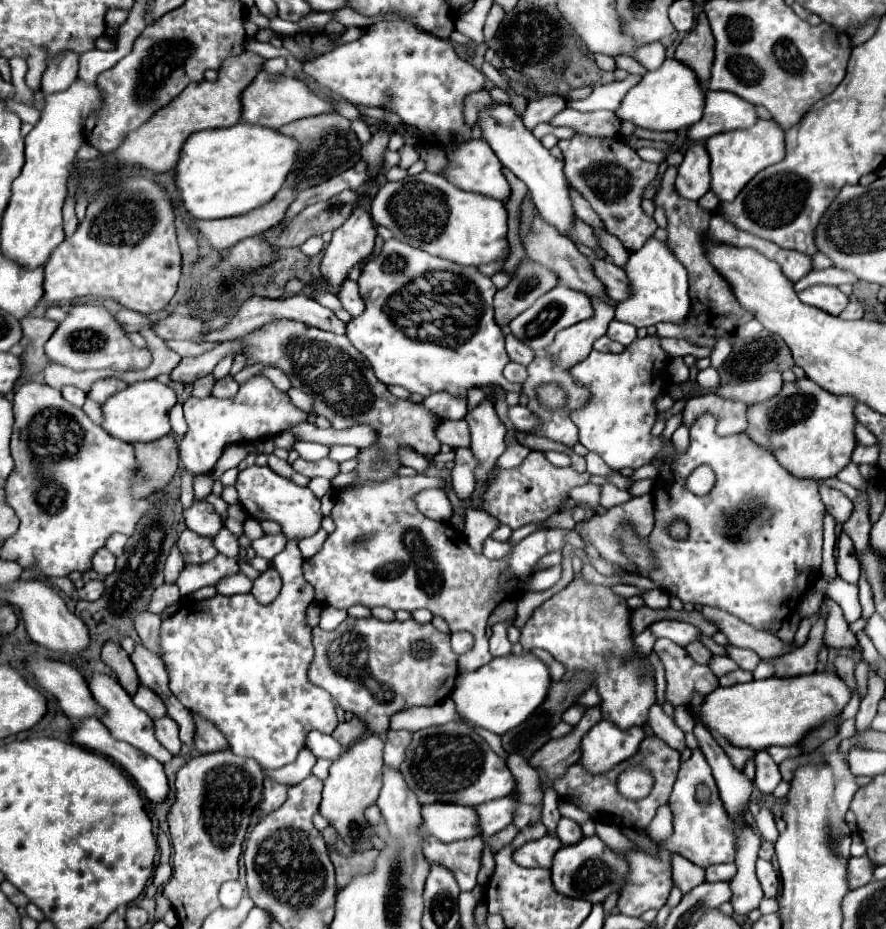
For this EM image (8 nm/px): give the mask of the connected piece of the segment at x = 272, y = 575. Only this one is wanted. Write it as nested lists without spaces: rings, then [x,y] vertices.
[[[271,568],[271,570],[265,570],[259,578],[255,578],[251,594],[261,604],[269,604],[269,602],[273,602],[277,598],[279,590],[281,590],[281,576],[279,576],[279,572],[275,568]]]

